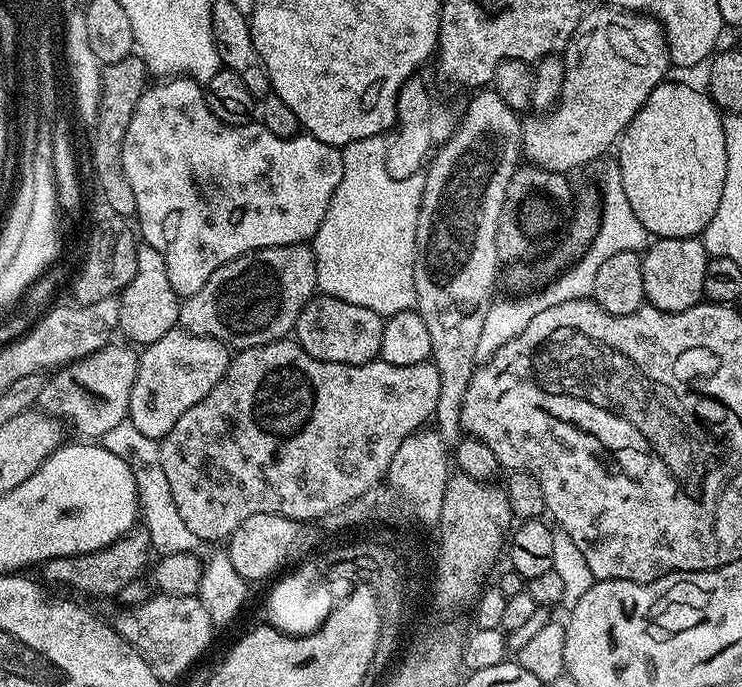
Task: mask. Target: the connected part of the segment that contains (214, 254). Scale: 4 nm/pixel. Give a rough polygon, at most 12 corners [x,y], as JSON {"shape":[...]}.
{"shape":[[145,87],[122,166],[177,296],[315,237],[337,145]]}

